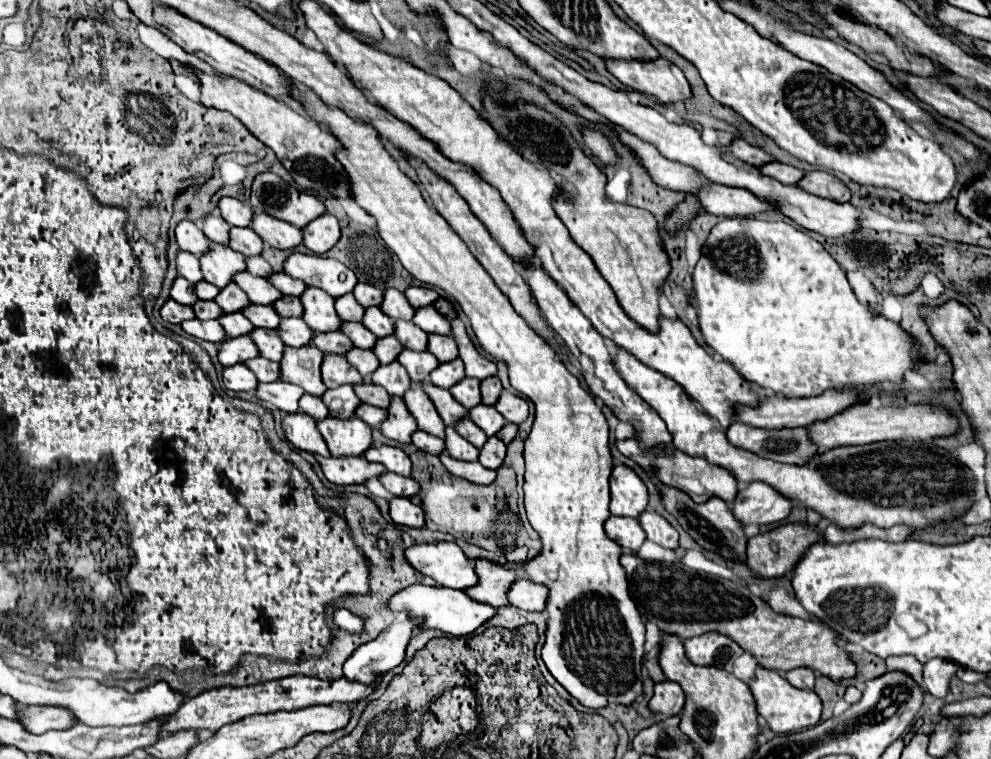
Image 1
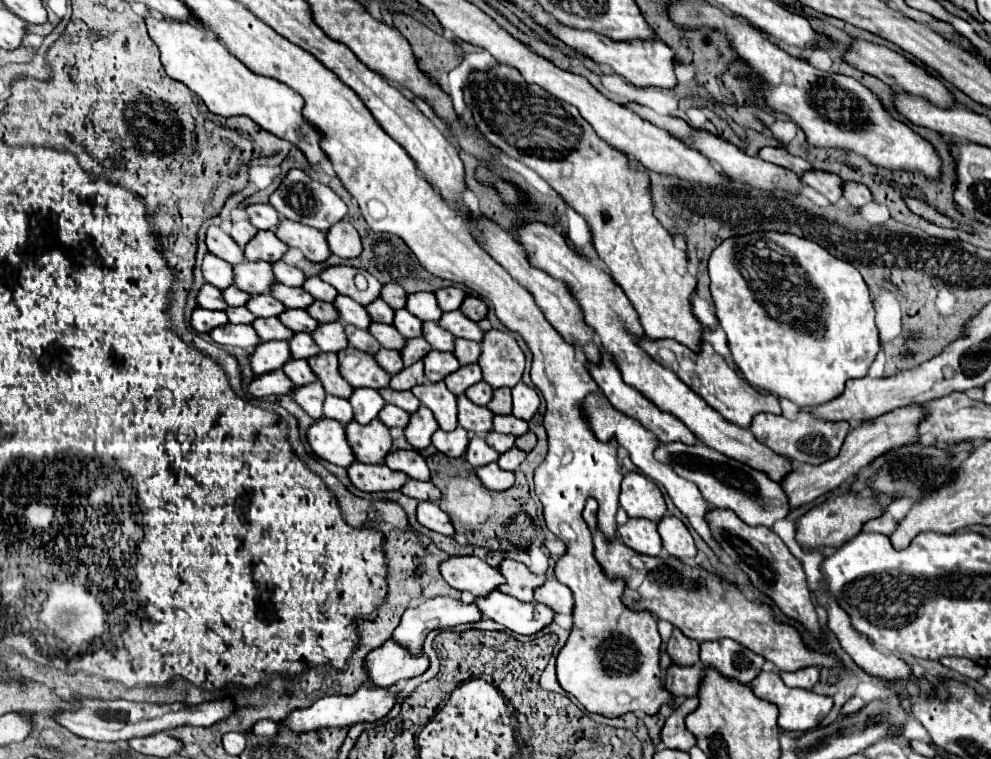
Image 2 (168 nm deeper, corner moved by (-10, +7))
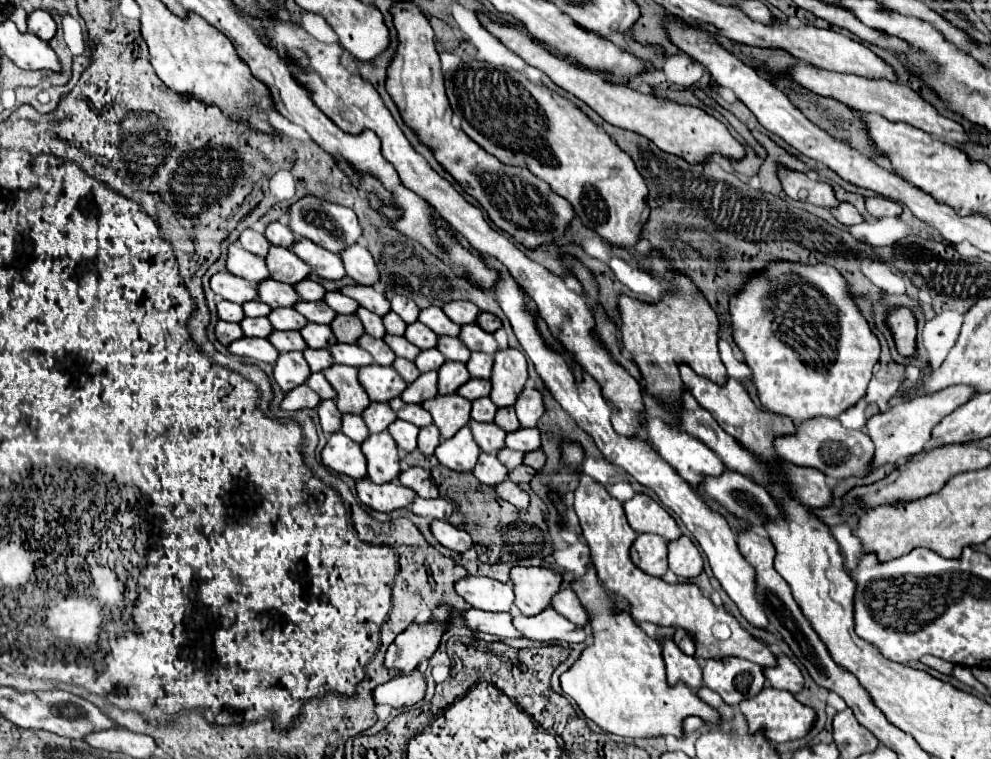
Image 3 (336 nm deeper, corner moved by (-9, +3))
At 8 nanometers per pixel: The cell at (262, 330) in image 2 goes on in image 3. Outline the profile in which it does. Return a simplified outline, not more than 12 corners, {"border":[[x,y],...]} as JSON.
{"border":[[273,331],[267,341],[277,351],[301,351],[307,343],[297,331]]}

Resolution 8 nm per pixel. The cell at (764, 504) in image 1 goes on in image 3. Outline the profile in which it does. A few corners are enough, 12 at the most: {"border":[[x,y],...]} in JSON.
{"border":[[965,385],[895,403],[865,431],[871,469],[921,453],[933,427],[973,395]]}

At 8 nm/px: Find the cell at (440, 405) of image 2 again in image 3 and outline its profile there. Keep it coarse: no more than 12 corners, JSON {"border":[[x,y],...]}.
{"border":[[435,395],[421,403],[443,439],[469,423],[471,401]]}

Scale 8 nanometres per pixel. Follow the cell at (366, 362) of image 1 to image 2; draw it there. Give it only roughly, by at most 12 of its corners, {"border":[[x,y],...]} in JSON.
{"border":[[380,349],[374,359],[390,375],[404,369],[400,351]]}

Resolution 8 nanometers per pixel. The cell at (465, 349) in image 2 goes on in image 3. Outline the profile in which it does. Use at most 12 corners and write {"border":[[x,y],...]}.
{"border":[[473,351],[467,369],[471,377],[489,379],[493,357]]}

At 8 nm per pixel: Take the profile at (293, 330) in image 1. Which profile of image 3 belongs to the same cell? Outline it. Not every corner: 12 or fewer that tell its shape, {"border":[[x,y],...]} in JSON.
{"border":[[355,343],[329,345],[335,363],[361,365],[373,363],[373,357]]}

